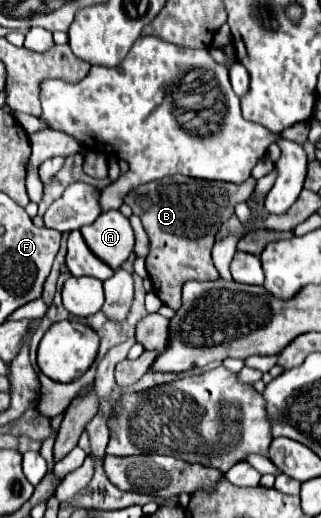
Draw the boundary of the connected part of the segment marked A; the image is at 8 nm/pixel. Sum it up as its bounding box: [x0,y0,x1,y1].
[80,211,134,269]

